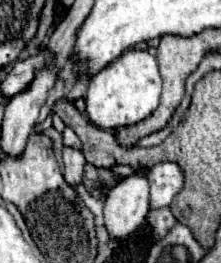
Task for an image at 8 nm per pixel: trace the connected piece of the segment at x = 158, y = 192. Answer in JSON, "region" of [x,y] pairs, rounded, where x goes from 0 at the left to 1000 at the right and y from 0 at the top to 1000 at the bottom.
{"region":[[[724,616],[661,646],[679,700],[679,791],[742,791],[824,722],[833,669],[787,616]]]}

